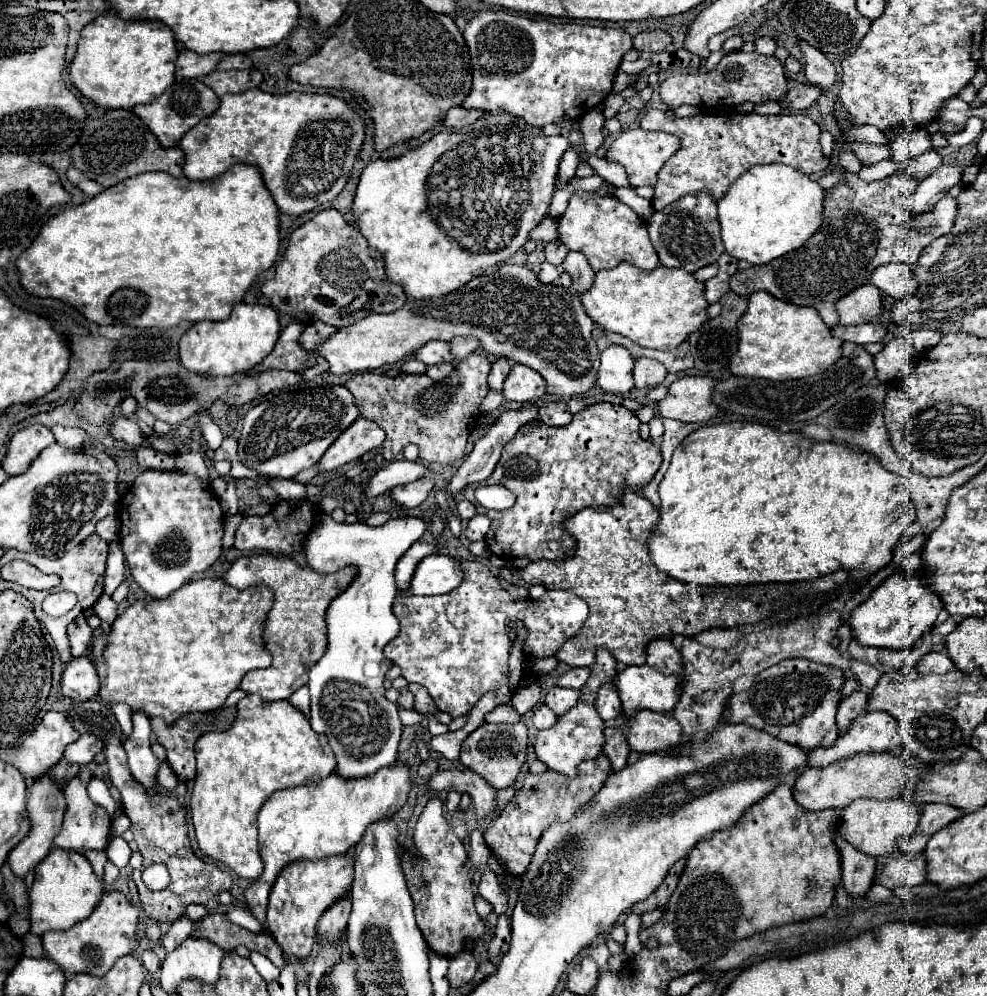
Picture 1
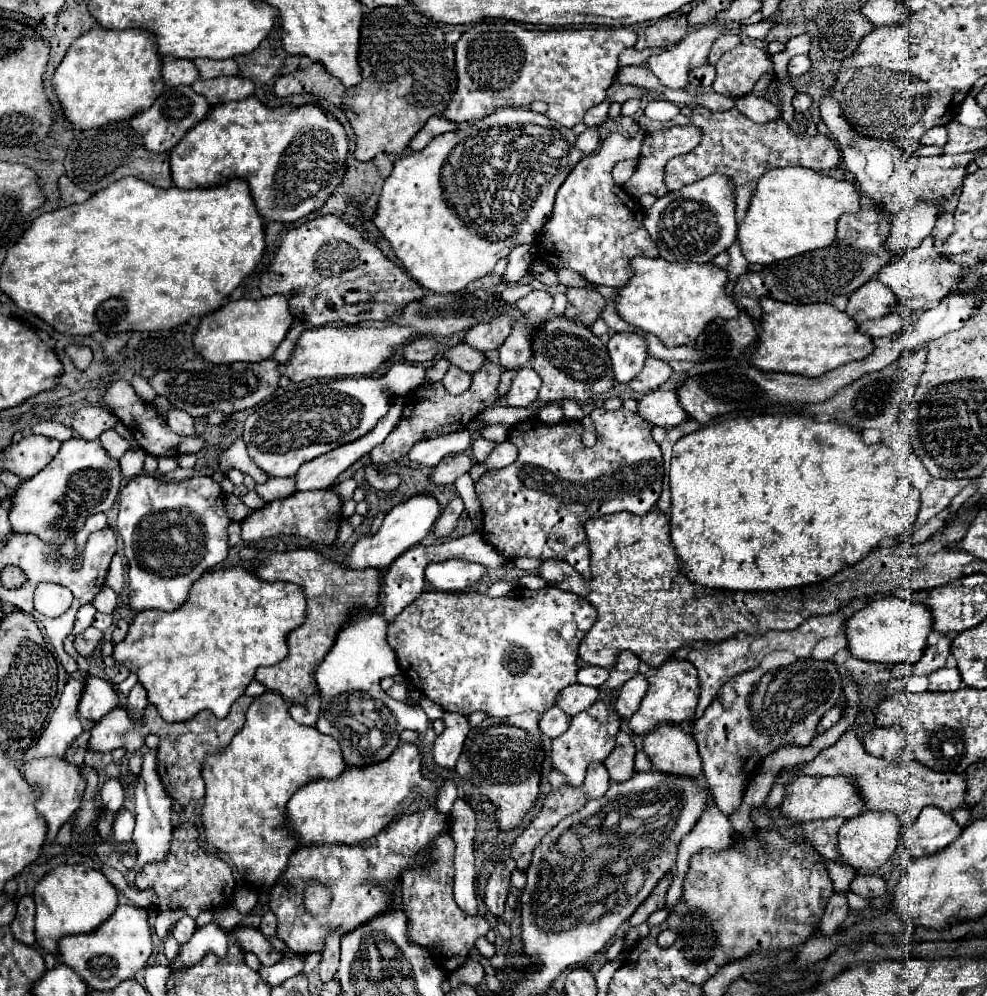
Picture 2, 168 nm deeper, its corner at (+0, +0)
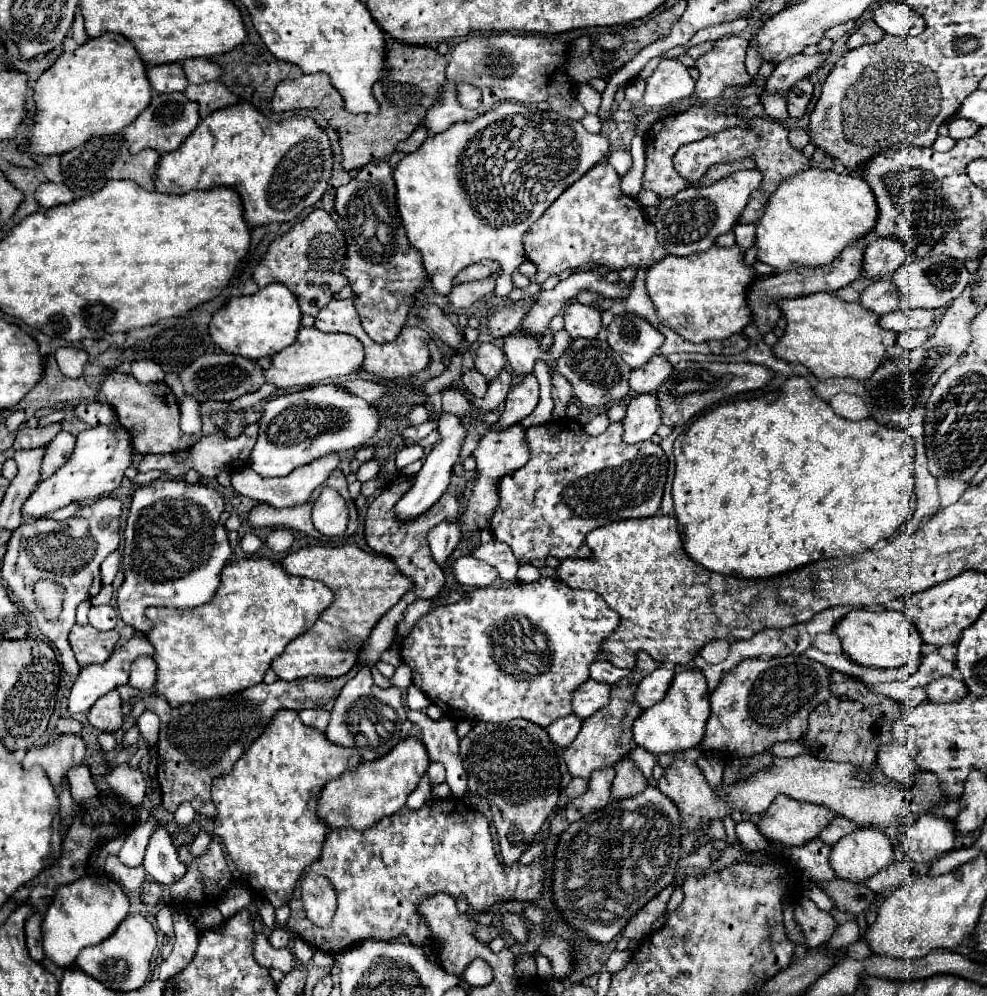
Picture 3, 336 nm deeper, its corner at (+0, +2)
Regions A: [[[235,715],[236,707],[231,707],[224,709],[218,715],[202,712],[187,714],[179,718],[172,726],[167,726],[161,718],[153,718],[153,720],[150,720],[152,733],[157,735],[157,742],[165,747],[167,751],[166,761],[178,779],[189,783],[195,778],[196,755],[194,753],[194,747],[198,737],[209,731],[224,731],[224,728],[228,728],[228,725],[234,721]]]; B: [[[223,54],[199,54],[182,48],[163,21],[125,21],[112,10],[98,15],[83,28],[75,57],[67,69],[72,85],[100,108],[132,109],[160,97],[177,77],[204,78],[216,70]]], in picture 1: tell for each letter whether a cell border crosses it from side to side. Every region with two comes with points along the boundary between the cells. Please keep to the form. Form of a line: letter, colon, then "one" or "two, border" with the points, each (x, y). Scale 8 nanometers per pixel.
A: one
B: two, border (179, 46), (174, 69), (174, 73), (177, 76)

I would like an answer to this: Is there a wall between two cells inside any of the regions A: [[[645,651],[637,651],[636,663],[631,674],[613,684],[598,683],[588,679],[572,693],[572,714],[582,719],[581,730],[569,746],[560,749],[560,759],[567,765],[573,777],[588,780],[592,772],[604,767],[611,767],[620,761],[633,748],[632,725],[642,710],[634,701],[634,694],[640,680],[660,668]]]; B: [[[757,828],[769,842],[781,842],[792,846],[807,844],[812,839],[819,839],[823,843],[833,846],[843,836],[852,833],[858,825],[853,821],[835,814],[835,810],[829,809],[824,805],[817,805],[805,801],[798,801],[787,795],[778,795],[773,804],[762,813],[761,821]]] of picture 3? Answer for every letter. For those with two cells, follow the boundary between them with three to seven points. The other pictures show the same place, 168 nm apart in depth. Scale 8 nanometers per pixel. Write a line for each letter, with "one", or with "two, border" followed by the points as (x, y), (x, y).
A: two, border (610, 684), (609, 700), (582, 720)
B: two, border (838, 815), (818, 833), (816, 838)

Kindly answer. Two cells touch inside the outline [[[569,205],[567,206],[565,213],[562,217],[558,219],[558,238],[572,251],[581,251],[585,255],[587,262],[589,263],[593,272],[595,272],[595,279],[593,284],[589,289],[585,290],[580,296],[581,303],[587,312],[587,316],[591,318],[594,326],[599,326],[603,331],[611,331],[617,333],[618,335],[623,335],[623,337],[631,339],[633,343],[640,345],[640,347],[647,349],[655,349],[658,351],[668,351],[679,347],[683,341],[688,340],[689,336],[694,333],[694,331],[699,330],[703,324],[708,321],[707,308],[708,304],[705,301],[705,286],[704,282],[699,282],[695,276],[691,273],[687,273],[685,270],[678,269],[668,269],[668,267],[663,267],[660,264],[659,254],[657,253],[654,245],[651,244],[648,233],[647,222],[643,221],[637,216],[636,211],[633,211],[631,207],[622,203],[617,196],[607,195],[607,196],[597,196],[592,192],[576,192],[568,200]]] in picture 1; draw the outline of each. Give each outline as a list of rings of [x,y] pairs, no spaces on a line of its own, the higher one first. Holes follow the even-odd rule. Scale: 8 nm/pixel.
[[[576,192],[568,200],[565,213],[558,219],[558,238],[572,251],[581,251],[585,255],[593,272],[613,269],[625,262],[638,269],[653,271],[660,264],[659,254],[651,244],[647,222],[637,216],[636,211],[622,203],[617,196],[597,196],[592,192]]]
[[[622,262],[613,269],[595,272],[593,284],[583,292],[580,299],[594,326],[599,326],[604,332],[611,331],[623,335],[643,348],[668,351],[679,347],[708,321],[706,311],[708,304],[704,294],[704,282],[699,282],[695,276],[685,270],[668,269],[659,264],[653,271],[645,271]]]

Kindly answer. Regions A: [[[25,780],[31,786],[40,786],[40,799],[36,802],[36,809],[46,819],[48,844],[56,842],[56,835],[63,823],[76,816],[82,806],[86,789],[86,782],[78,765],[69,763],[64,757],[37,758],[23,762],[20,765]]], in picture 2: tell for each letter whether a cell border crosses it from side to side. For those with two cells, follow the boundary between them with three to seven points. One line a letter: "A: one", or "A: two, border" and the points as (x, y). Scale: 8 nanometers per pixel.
A: one

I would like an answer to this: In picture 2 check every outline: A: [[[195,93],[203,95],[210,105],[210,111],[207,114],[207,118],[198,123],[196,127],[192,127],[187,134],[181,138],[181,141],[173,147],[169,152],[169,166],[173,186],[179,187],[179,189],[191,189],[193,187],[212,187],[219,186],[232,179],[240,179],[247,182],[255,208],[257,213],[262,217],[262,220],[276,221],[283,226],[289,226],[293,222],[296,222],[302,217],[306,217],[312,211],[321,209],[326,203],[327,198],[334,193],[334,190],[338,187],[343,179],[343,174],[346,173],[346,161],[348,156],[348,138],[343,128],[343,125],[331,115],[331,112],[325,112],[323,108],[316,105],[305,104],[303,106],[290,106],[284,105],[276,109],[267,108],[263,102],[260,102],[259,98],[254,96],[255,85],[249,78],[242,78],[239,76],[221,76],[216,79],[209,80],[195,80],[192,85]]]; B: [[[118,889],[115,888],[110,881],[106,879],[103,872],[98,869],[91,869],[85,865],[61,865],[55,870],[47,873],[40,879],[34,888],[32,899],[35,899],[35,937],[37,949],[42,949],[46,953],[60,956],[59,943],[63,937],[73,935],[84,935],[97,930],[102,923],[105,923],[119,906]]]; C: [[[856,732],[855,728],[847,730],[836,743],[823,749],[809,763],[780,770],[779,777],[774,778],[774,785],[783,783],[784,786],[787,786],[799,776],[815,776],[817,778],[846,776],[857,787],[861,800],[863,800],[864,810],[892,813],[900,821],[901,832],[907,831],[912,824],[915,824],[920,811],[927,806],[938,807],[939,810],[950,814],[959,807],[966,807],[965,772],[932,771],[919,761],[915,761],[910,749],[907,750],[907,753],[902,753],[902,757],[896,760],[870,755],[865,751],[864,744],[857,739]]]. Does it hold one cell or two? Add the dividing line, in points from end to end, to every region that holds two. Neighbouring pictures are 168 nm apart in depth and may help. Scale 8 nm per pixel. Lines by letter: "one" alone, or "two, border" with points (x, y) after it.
A: two, border (253, 96), (215, 104), (210, 108)
B: one
C: one

